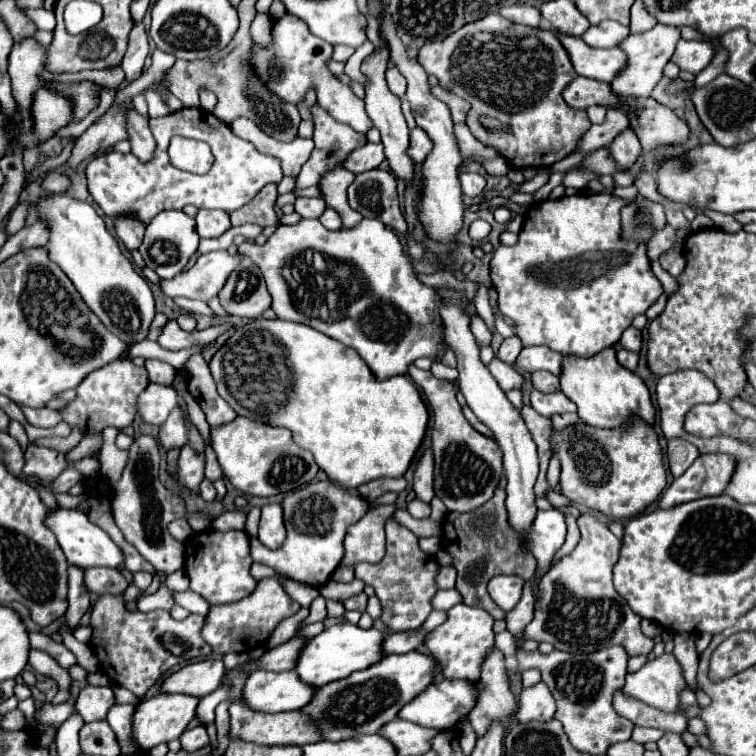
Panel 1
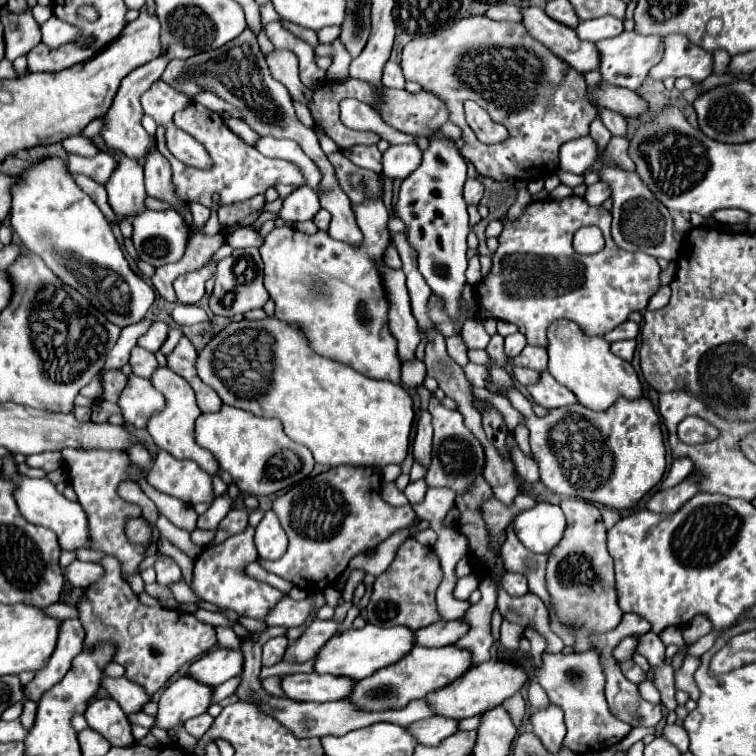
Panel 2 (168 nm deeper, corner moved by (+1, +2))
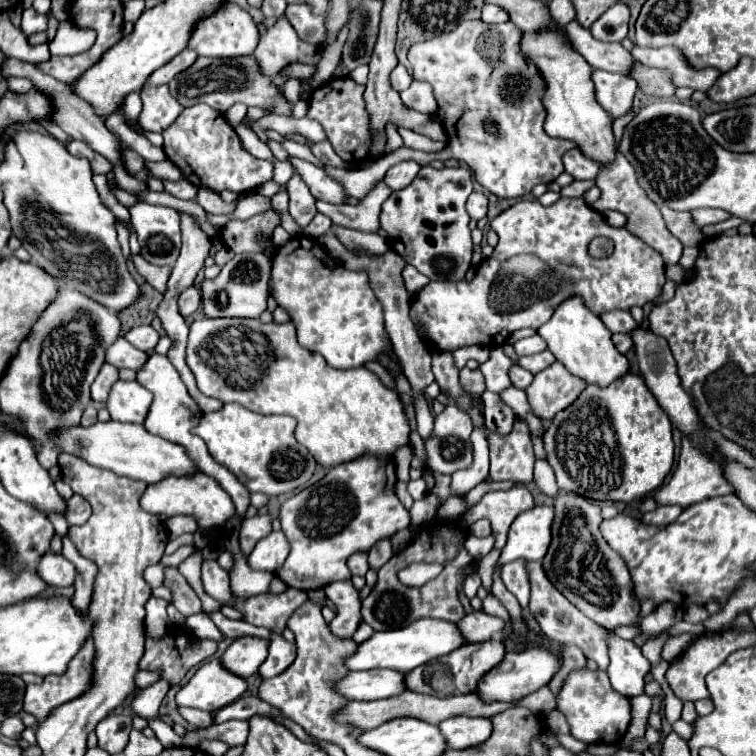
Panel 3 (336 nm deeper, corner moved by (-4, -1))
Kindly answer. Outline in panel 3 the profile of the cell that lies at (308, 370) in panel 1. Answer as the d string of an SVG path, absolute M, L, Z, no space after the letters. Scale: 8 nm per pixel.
M202 318L202 320L196 320L192 326L190 326L190 336L188 336L188 350L186 350L188 358L188 366L190 370L194 372L196 376L196 382L198 382L198 388L200 392L204 392L206 396L212 396L212 398L218 398L222 400L224 404L226 402L238 402L242 404L244 408L252 410L252 412L258 412L258 414L288 414L292 418L296 418L298 426L296 426L296 440L306 446L316 462L320 466L326 466L326 468L332 468L336 464L342 464L342 462L350 462L358 456L394 456L398 448L402 446L408 446L410 442L410 422L408 422L408 416L406 416L406 408L404 408L404 402L402 398L398 396L398 392L386 388L382 384L382 380L370 372L368 368L352 368L352 370L336 370L332 366L326 364L326 360L320 356L320 354L314 354L314 352L308 352L306 348L302 348L298 342L296 342L296 330L292 326L292 322L286 322L286 324L262 324L260 320L250 320L250 318Z

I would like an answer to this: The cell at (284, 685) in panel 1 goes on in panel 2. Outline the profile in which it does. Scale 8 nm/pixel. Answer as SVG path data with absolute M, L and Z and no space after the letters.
M295 673L283 679L283 691L293 701L339 701L347 699L355 687L355 679L319 673Z

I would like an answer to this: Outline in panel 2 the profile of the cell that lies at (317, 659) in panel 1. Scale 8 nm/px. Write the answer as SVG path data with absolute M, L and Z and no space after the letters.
M365 625L363 629L349 629L343 635L335 635L321 647L319 659L315 663L317 673L329 673L329 675L349 675L353 679L365 679L373 675L375 671L389 667L397 663L401 657L405 657L415 647L415 631L403 625L395 627L375 627Z

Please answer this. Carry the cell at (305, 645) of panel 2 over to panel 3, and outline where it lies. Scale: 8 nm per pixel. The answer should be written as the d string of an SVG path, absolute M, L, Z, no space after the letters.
M342 580L328 584L324 592L326 598L330 598L338 606L336 618L330 622L330 632L338 638L352 638L362 620L358 590L352 586L350 580Z

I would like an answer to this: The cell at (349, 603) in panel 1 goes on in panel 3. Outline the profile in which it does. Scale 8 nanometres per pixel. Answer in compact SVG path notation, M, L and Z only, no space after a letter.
M354 554L354 556L350 556L348 568L350 568L350 572L356 574L356 576L366 576L366 572L370 570L370 566L368 566L368 556L366 556L366 554Z

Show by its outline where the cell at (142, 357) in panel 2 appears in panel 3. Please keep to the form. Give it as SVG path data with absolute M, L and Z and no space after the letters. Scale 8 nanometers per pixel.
M120 336L108 350L106 350L106 362L116 366L116 368L132 368L138 370L142 368L142 364L146 364L148 354L130 346L130 342L126 342L124 336Z

